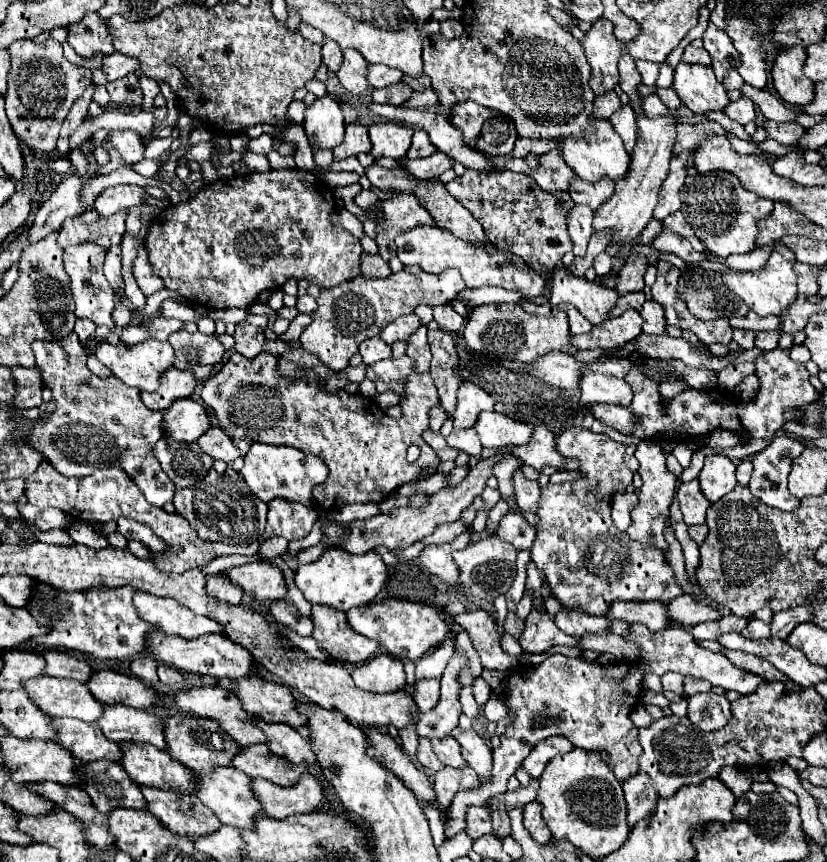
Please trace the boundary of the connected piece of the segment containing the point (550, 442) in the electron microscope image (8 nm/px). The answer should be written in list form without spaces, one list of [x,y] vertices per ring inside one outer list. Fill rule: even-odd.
[[[540,426],[534,430],[528,446],[508,446],[506,454],[512,454],[516,458],[520,458],[524,464],[540,470],[542,466],[554,466],[558,470],[562,470],[564,466],[564,458],[554,450],[554,434]]]

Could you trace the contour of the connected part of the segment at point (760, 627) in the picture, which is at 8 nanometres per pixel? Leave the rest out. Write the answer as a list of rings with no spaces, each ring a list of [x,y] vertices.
[[[750,620],[748,626],[740,632],[744,638],[750,638],[750,640],[762,640],[762,638],[768,638],[770,636],[770,626],[760,622],[760,620]]]

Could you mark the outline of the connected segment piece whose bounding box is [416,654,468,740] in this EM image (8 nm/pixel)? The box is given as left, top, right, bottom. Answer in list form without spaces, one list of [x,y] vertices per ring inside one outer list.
[[[454,654],[440,678],[440,700],[438,704],[430,710],[420,714],[418,722],[416,722],[416,734],[418,738],[430,738],[430,740],[440,740],[450,736],[450,732],[458,726],[458,718],[462,714],[460,702],[458,702],[458,692],[460,692],[460,684],[458,684],[458,672],[460,668],[468,666],[468,662]]]

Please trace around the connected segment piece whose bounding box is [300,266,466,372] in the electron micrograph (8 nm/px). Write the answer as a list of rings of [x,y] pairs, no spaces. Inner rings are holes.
[[[404,266],[402,272],[396,272],[384,280],[358,276],[354,280],[342,282],[334,288],[322,290],[316,298],[318,310],[312,314],[312,324],[302,332],[300,344],[304,350],[320,356],[320,360],[332,370],[344,370],[352,354],[358,352],[360,342],[366,338],[378,336],[384,326],[394,322],[404,314],[412,314],[416,306],[440,306],[448,304],[460,290],[464,290],[464,280],[458,270],[444,270],[434,276],[418,266]]]

